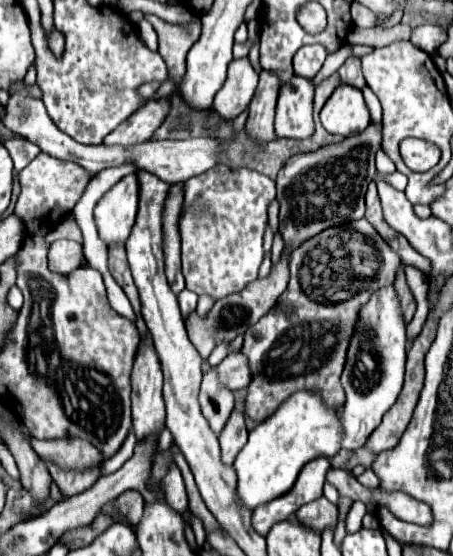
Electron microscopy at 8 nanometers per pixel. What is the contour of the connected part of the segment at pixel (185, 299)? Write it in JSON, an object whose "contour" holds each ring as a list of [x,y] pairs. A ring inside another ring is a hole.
{"contour":[[[184,289],[182,295],[178,295],[178,305],[180,305],[180,311],[182,311],[184,321],[186,321],[186,315],[190,315],[190,311],[196,309],[196,303],[198,303],[198,295],[194,295],[188,289]]]}

